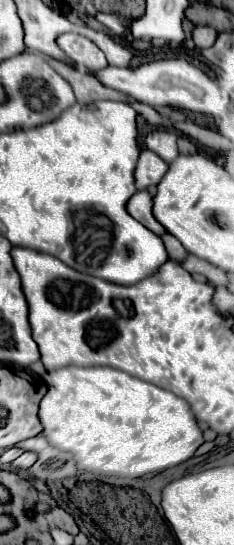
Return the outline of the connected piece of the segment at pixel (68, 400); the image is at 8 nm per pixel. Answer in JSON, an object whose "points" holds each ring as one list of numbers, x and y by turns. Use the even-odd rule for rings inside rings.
{"points":[[60,367,42,375,48,385,40,401,40,423,50,445,70,451,80,471,142,477,190,459,204,443,188,405,170,391,112,367]]}

